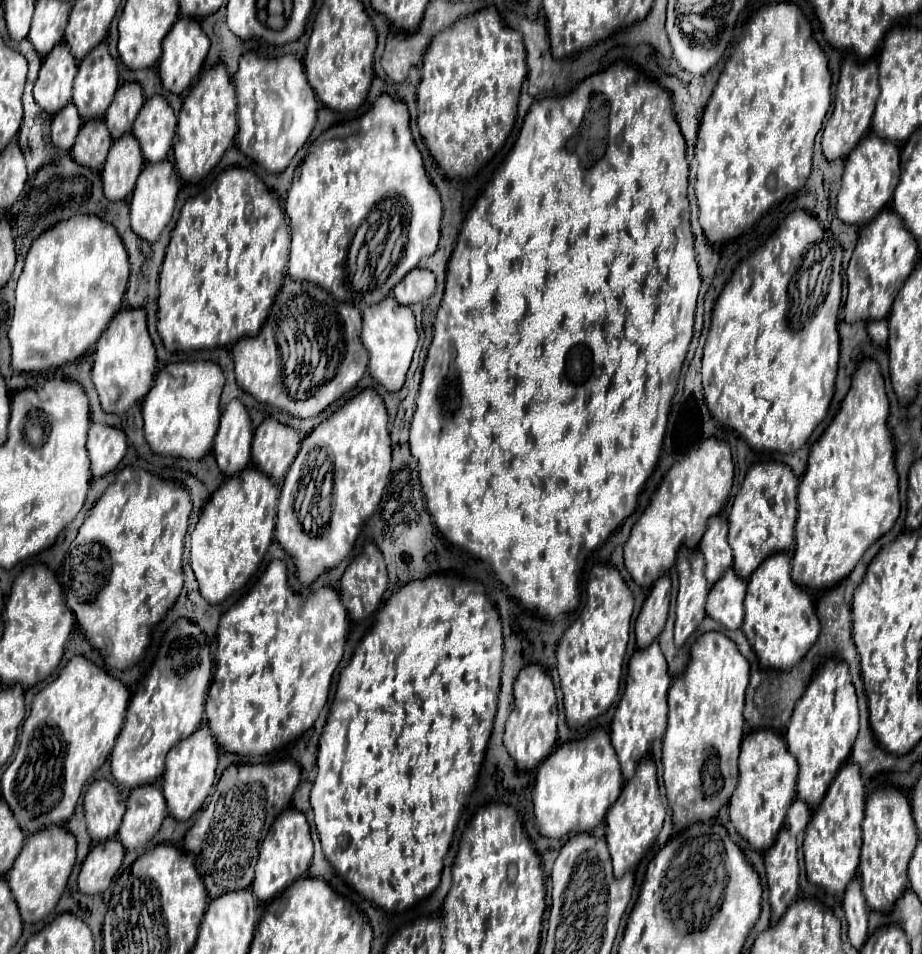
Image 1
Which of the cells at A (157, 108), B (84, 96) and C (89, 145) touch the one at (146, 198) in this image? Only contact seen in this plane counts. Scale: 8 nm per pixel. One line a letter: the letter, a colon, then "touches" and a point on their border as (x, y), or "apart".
A: touches (157, 161)
B: apart
C: apart

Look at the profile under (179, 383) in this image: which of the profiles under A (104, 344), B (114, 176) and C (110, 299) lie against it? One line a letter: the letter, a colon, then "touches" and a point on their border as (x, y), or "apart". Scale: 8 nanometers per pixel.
A: touches (152, 384)
B: apart
C: apart

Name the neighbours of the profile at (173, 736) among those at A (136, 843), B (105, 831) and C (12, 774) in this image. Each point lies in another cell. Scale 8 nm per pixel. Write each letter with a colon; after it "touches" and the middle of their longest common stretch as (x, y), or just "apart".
A: touches (142, 785)
B: touches (115, 783)
C: touches (121, 727)

